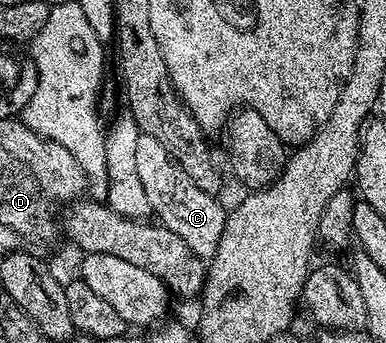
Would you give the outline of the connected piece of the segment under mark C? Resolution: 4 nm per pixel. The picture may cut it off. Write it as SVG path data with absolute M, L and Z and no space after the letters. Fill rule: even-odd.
M139 133L136 139L136 168L140 174L140 184L144 187L144 195L148 195L148 203L153 216L168 231L180 235L195 257L209 259L214 256L216 247L220 243L220 235L224 235L224 223L227 210L222 209L219 198L213 193L200 191L188 175L164 151L163 145L152 135Z

